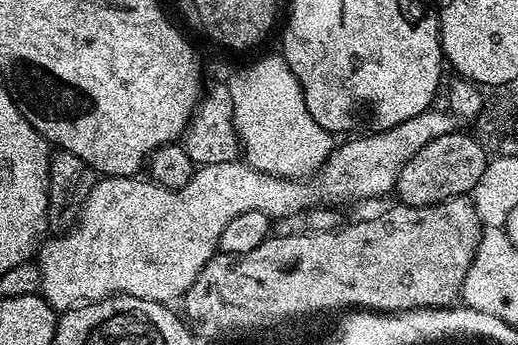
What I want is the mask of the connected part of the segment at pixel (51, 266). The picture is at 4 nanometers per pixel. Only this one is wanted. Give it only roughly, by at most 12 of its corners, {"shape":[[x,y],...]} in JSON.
{"shape":[[456,115],[336,145],[306,180],[243,160],[170,190],[100,177],[38,247],[56,312],[178,303],[250,210],[390,195]]}

